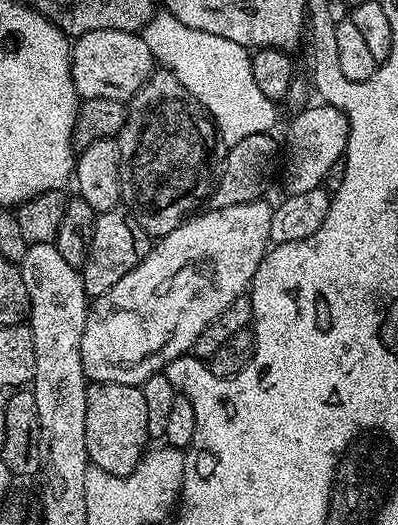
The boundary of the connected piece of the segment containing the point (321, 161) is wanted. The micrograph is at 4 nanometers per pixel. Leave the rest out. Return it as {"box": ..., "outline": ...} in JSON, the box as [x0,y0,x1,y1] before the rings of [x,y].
{"box":[282,103,350,195],"outline":[[[314,103],[302,113],[289,120],[290,125],[284,139],[282,155],[282,178],[285,192],[289,195],[308,193],[311,189],[323,186],[328,169],[339,162],[345,154],[350,122],[342,110],[330,104]]]}

